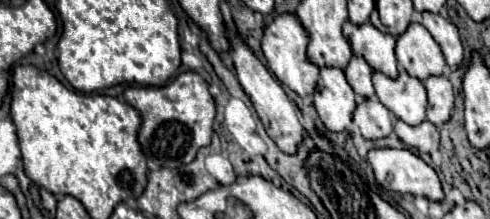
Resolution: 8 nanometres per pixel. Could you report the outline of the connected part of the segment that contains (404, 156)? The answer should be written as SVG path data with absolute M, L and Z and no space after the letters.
M372 148L366 158L368 158L368 162L376 174L378 184L382 184L384 188L394 190L394 192L402 192L402 194L410 192L414 196L426 196L430 200L442 200L444 198L438 174L416 152L412 152L408 148Z

